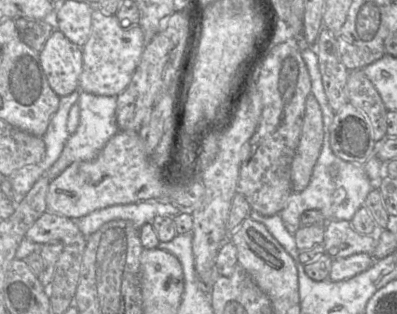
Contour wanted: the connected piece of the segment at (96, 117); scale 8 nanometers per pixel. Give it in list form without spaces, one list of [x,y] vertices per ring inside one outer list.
[[[82,91],[77,104],[80,108],[80,120],[76,131],[70,134],[59,158],[44,173],[53,180],[75,161],[93,160],[119,128],[116,123],[117,96],[95,95]]]

